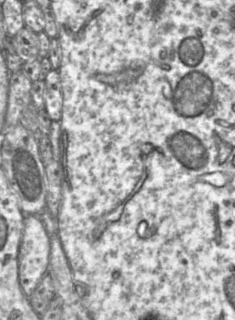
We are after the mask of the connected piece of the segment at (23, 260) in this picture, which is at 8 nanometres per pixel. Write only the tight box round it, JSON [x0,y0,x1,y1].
[18,215,50,297]

